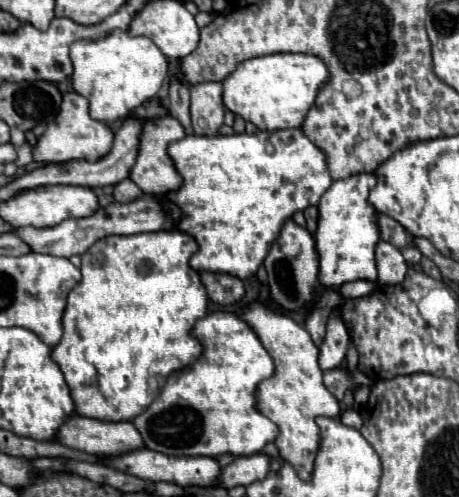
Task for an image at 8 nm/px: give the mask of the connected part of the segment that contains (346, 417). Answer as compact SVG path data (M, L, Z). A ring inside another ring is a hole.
M348 409L341 413L340 420L351 427L360 429L363 424L363 419L359 412L354 409Z

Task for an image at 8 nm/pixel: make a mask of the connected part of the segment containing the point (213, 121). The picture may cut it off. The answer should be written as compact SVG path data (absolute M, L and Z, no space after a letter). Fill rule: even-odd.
M204 82L190 86L190 114L194 134L198 136L214 136L224 122L224 106L222 106L222 84L220 82Z

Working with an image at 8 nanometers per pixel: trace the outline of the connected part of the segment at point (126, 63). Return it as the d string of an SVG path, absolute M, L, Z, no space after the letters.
M112 30L104 38L78 40L70 46L70 60L74 64L72 88L90 102L90 116L98 122L110 124L126 116L132 108L154 98L168 74L166 56L146 36L130 36L124 30Z

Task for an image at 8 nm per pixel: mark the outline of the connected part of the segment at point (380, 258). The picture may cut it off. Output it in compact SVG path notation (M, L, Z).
M384 240L376 244L376 268L378 268L378 284L400 284L406 276L408 264L402 258L400 250Z

